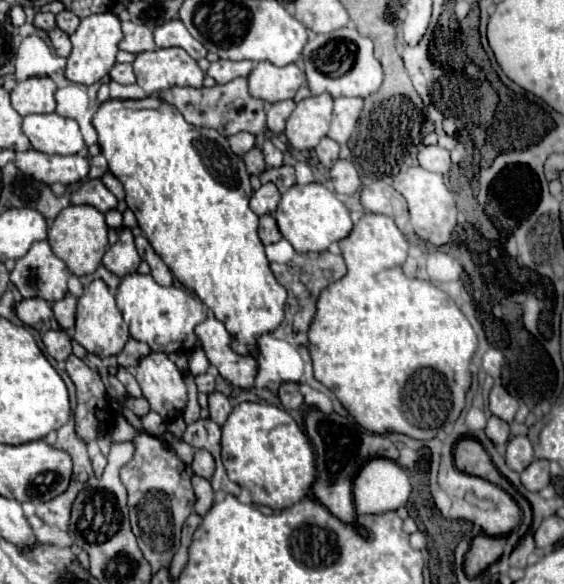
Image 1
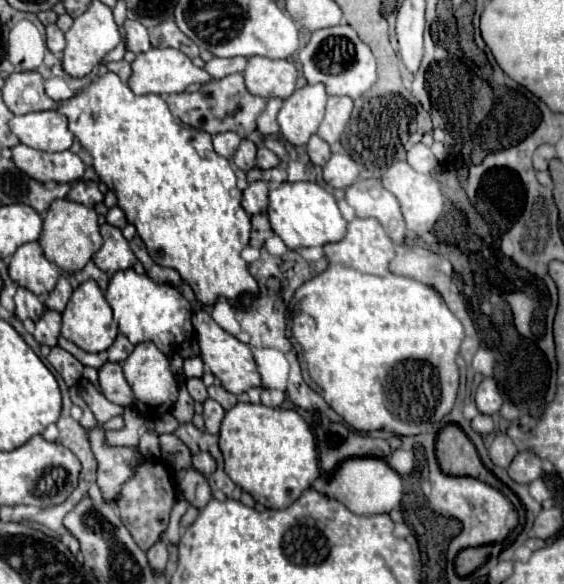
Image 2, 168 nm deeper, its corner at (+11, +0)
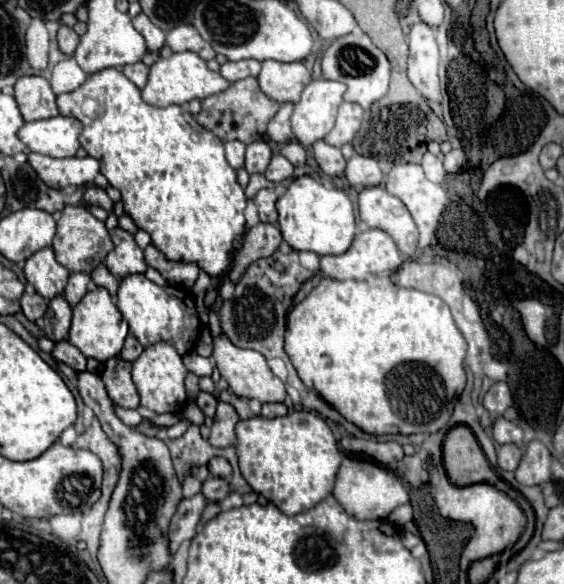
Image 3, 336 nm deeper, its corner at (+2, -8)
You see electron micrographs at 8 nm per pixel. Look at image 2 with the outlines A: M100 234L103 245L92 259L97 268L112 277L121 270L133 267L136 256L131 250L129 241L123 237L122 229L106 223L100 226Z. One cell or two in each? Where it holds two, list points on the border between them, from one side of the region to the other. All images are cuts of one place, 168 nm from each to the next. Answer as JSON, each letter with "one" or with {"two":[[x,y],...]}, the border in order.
{"A":"one"}

